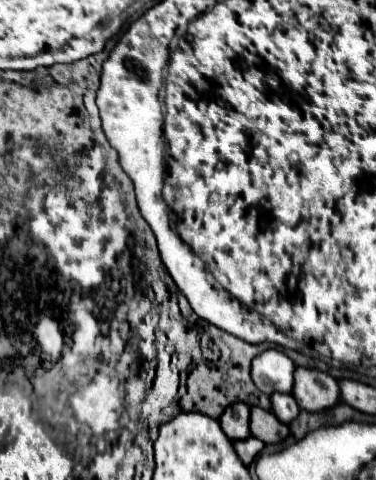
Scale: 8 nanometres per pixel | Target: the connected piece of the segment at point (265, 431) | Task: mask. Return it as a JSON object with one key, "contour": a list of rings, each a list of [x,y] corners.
{"contour":[[[252,407],[250,433],[268,445],[268,443],[282,443],[290,435],[290,429],[288,425],[280,423],[272,411],[266,411],[262,407]]]}

